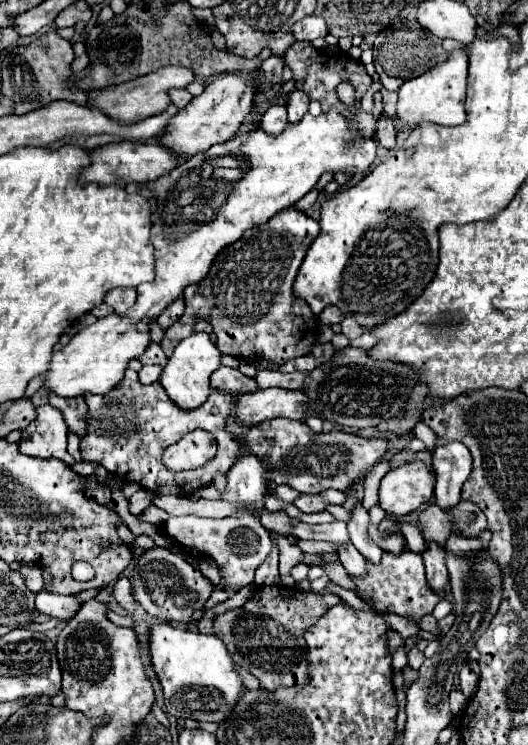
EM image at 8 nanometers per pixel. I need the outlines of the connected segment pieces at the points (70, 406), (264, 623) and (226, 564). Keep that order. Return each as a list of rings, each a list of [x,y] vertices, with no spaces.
[[[49,392],[49,404],[51,404],[53,408],[57,408],[57,410],[63,414],[65,424],[67,424],[79,438],[83,438],[83,434],[85,434],[83,414],[87,412],[85,398],[83,398],[83,396],[77,396],[77,398],[61,398],[61,396]]]
[[[263,586],[235,610],[215,616],[215,634],[225,642],[235,664],[251,672],[261,688],[273,692],[277,686],[303,686],[307,682],[307,648],[303,634],[331,604],[343,600],[333,594],[313,594],[289,586]]]
[[[239,506],[239,510],[223,520],[211,520],[211,518],[197,518],[197,516],[171,516],[165,522],[167,534],[183,544],[189,550],[195,550],[199,554],[209,556],[219,564],[221,576],[225,578],[225,590],[229,588],[243,588],[253,582],[255,570],[263,564],[263,560],[271,552],[271,538],[269,530],[263,528],[257,514],[251,514],[247,508]]]

